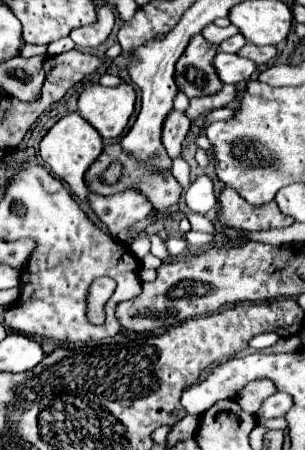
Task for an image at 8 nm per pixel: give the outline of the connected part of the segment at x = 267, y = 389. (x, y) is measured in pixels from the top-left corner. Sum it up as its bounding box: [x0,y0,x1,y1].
[237,380,277,414]

